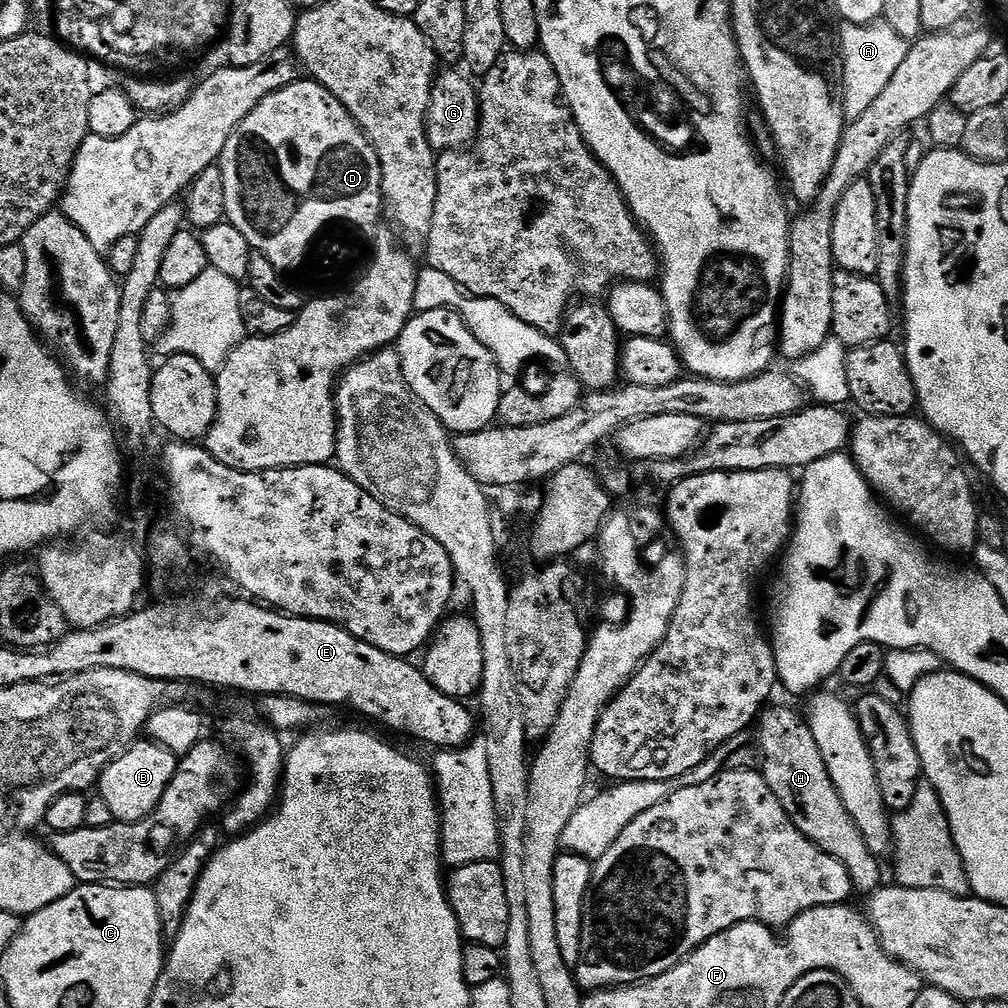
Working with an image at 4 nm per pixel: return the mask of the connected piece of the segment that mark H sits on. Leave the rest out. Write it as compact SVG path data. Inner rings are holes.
M771 708L758 720L758 756L762 764L764 760L762 775L770 790L774 790L778 802L782 802L796 829L839 865L855 891L856 888L863 894L878 891L882 887L881 861L870 854L866 838L862 838L858 826L854 826L854 818L846 814L846 806L842 806L842 798L838 798L838 790L826 770L826 762L822 762L822 750L818 750L818 742L814 742L814 734L808 729L807 719L788 708Z

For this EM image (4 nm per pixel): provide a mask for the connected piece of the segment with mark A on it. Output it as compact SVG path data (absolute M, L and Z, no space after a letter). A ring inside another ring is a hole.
M885 22L870 24L845 23L838 32L838 43L842 53L842 95L844 98L844 119L851 122L862 118L874 98L886 90L886 82L894 78L894 70L902 66L910 44Z

